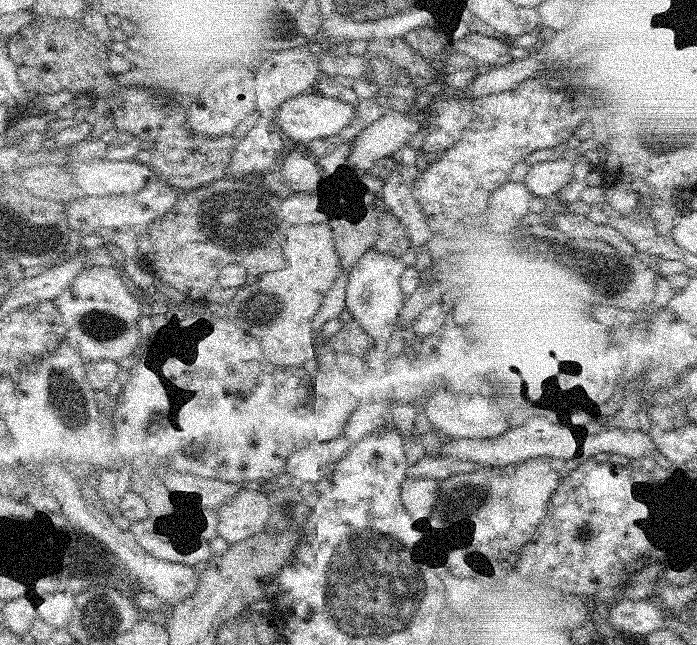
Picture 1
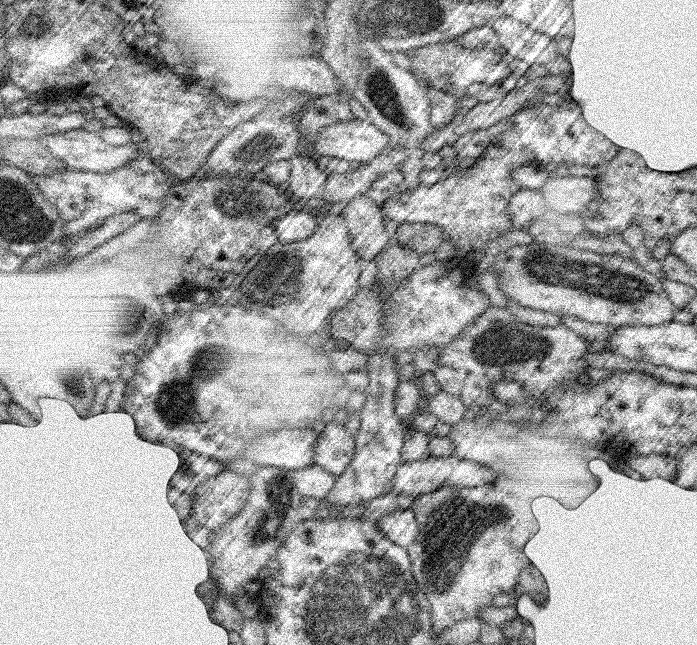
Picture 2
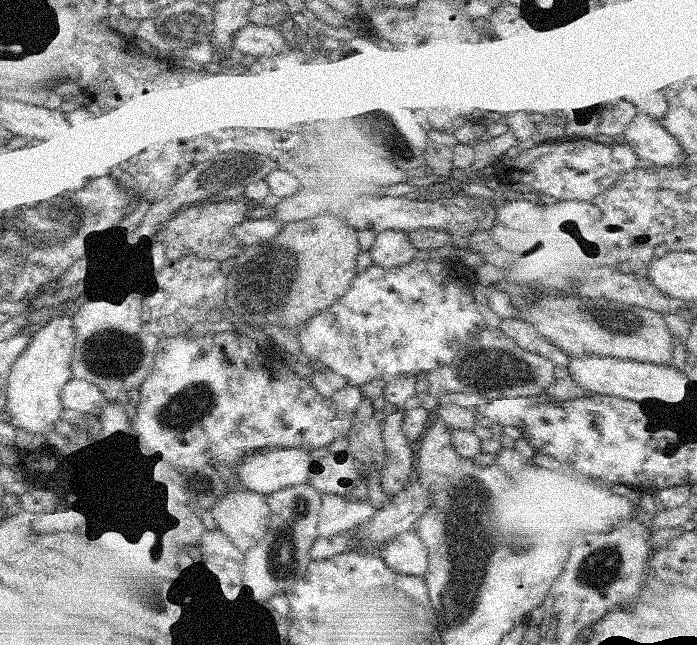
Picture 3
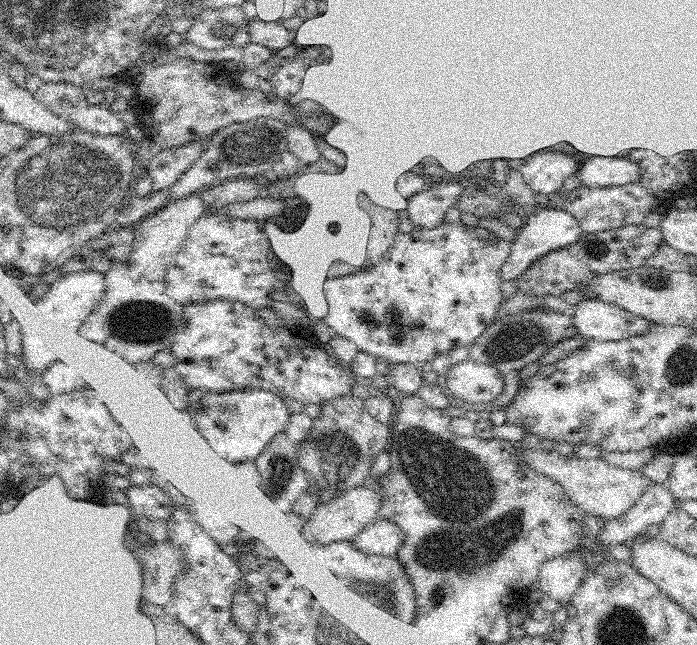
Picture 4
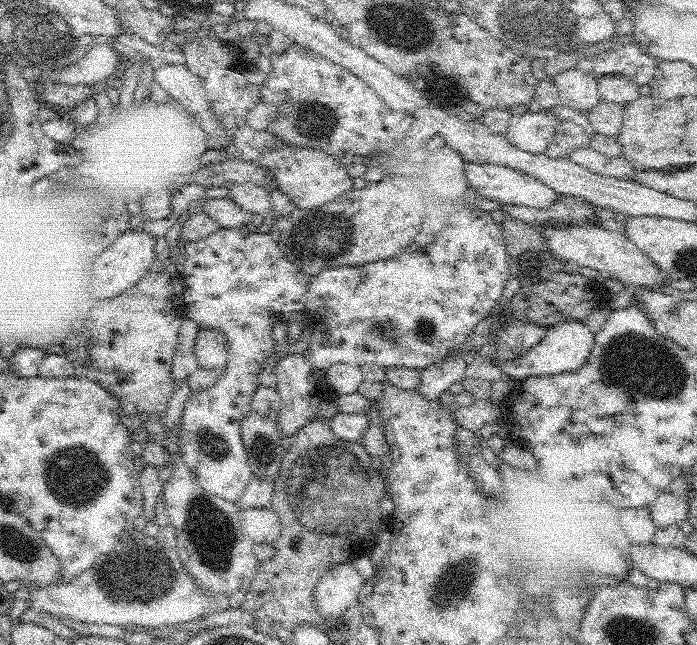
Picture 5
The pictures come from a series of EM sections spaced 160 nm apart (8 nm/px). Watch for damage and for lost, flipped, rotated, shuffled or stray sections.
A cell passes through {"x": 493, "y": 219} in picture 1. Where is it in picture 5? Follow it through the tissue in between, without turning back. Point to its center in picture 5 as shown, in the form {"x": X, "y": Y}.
{"x": 533, "y": 133}

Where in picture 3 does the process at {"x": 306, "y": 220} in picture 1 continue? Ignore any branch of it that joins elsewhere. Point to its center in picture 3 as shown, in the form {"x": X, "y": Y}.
{"x": 253, "y": 232}

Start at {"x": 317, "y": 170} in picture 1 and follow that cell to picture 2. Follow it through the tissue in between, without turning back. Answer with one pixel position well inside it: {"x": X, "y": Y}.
{"x": 306, "y": 181}

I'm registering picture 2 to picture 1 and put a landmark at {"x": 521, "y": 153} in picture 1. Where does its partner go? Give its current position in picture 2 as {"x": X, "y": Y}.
{"x": 533, "y": 171}

